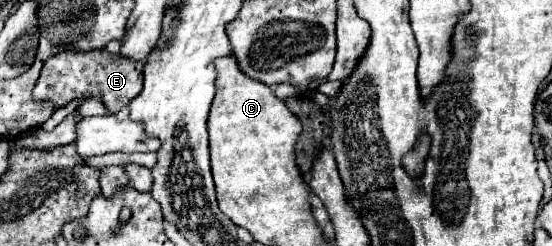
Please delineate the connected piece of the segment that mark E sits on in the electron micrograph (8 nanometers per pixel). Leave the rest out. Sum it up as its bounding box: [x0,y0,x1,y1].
[32,51,142,115]

